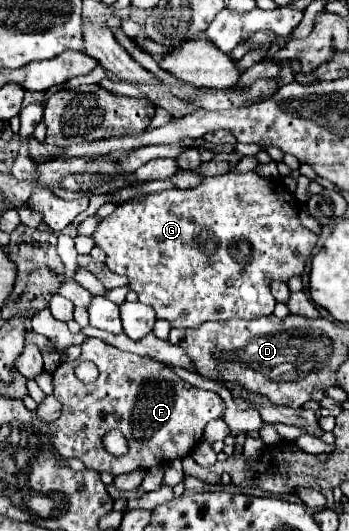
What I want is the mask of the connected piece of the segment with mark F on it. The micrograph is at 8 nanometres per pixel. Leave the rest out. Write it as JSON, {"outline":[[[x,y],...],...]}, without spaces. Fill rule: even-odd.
{"outline":[[[87,338],[83,342],[83,352],[81,352],[81,356],[77,360],[59,364],[59,368],[53,372],[53,384],[55,384],[53,396],[63,406],[61,416],[51,424],[51,432],[55,434],[53,446],[57,448],[57,452],[63,458],[73,458],[75,456],[75,458],[83,460],[83,464],[87,468],[93,468],[97,472],[111,472],[113,476],[131,474],[131,472],[135,472],[139,468],[149,470],[151,466],[167,464],[171,460],[187,456],[203,440],[205,424],[209,420],[213,420],[213,418],[221,418],[223,412],[225,412],[225,404],[219,398],[219,394],[187,384],[169,366],[165,366],[165,364],[161,364],[161,362],[149,358],[149,356],[121,352],[121,350],[101,342],[97,338]],[[85,360],[93,362],[99,368],[99,378],[95,382],[91,382],[91,384],[79,382],[75,378],[75,374],[73,374],[75,366],[85,362]],[[109,430],[121,430],[127,436],[129,452],[125,456],[113,456],[103,448],[101,438]]]}

